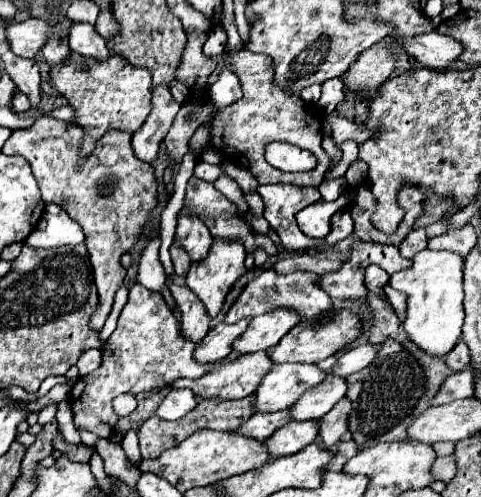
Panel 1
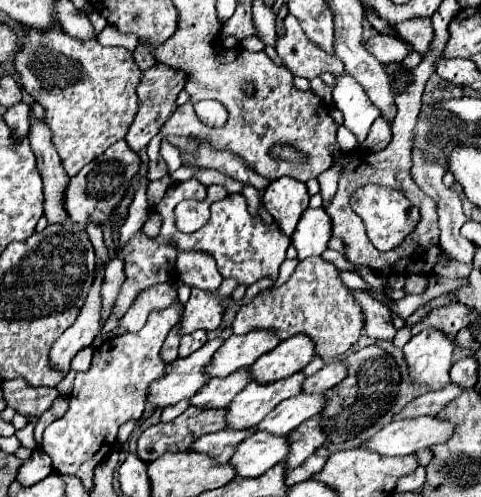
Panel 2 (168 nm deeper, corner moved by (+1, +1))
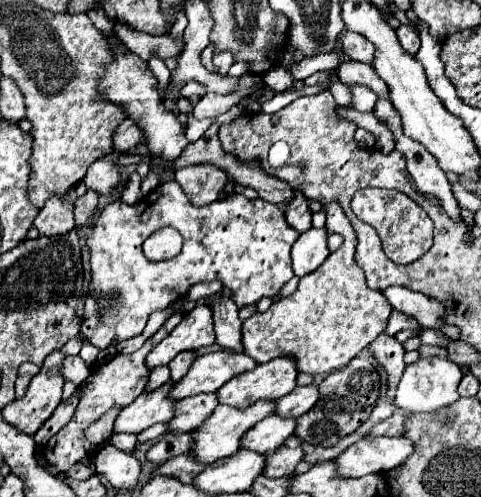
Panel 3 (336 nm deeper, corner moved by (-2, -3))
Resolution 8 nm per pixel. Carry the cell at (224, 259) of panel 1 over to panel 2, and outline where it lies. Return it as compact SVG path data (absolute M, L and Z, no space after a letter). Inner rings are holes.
M223 279L219 291L215 291L215 293L193 287L191 297L185 303L183 317L179 321L179 335L189 335L197 329L203 329L203 331L217 329L221 323L221 317L223 317L221 297L223 295L229 297L235 287L237 287L235 279Z

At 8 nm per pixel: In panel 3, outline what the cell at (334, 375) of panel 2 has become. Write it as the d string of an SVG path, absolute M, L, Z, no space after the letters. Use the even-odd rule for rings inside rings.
M304 385L304 387L296 387L290 395L278 399L278 413L282 413L284 417L300 417L306 411L310 411L310 407L314 407L314 403L318 401L320 389L318 385Z

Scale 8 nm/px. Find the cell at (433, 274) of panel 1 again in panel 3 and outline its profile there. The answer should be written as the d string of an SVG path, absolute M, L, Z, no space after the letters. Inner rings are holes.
M420 357L416 363L406 365L398 389L396 389L396 405L406 413L418 413L418 411L438 411L450 403L454 403L460 395L456 391L458 383L462 379L460 367L444 357Z

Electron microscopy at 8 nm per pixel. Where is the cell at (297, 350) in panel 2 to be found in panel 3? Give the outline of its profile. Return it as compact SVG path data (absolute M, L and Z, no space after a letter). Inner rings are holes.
M284 355L268 363L260 363L252 371L244 371L218 389L220 403L246 407L258 399L280 399L296 387L296 359Z

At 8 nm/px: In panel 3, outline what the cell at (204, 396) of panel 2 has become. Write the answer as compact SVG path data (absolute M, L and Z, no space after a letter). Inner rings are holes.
M202 393L202 395L186 397L178 401L176 415L172 417L168 429L178 433L194 431L212 415L216 405L218 405L218 393Z

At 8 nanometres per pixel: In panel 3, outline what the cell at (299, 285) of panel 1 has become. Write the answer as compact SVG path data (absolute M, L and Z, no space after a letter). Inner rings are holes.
M338 201L326 205L326 229L344 235L342 247L328 255L316 271L304 275L290 297L276 301L268 311L254 313L242 323L244 353L258 363L294 355L298 359L298 371L312 375L330 373L350 363L350 359L386 329L392 307L382 291L374 291L366 285L362 269L354 263L354 231Z

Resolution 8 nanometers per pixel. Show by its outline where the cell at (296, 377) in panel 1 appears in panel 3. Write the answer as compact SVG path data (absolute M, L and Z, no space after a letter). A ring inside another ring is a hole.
M256 401L244 409L240 407L230 407L230 405L218 405L214 409L214 415L202 423L200 429L194 431L194 447L192 447L192 453L202 461L202 463L214 463L222 457L228 457L228 455L234 455L238 449L240 449L240 441L244 437L244 433L248 429L252 429L258 421L274 415L276 411L276 401Z

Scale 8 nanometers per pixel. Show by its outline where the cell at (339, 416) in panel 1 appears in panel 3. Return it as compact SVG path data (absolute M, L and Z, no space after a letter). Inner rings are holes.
M292 435L290 439L286 439L286 443L282 447L278 447L278 451L270 453L266 459L266 469L264 475L270 479L278 479L278 477L288 477L294 473L294 467L304 459L304 449L302 449L302 439L298 439L296 435Z

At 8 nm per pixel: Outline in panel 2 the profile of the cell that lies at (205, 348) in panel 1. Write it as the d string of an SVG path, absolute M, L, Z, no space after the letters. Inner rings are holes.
M209 339L199 351L185 359L175 359L167 365L167 375L163 379L155 379L151 387L147 387L147 403L153 409L171 407L183 399L191 399L209 377L203 373L203 367L211 361L211 355L219 349L223 339Z

